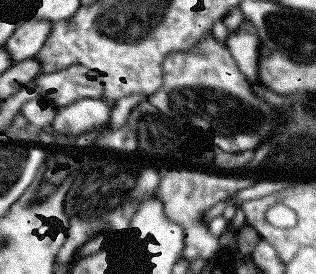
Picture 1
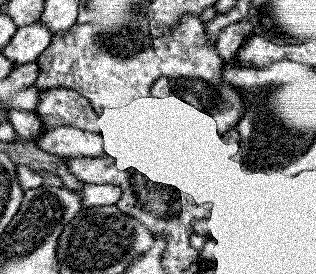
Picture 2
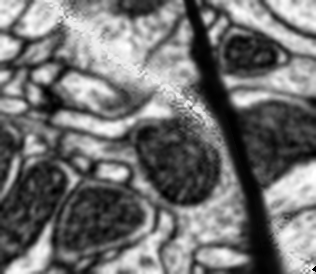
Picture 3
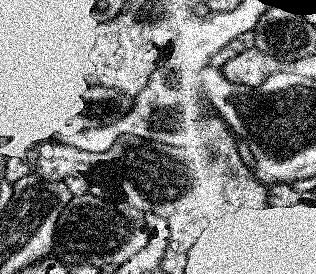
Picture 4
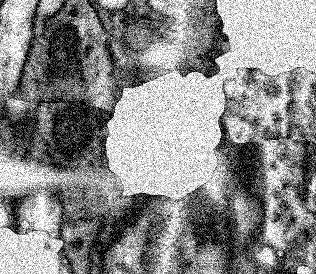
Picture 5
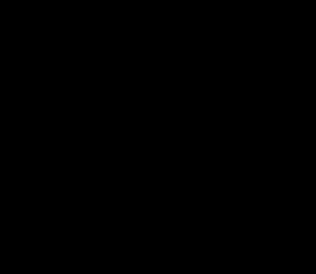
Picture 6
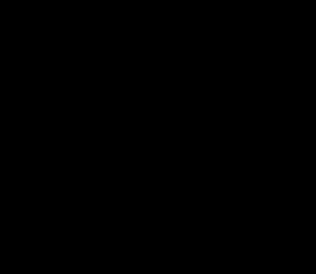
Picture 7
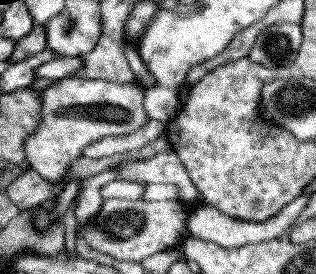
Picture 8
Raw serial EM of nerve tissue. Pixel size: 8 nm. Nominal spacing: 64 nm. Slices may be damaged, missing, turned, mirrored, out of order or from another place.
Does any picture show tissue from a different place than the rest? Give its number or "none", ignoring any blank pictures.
5

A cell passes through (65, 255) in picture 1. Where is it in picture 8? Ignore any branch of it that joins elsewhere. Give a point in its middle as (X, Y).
(131, 229)

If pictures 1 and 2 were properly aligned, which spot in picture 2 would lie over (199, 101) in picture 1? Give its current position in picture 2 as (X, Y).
(180, 88)

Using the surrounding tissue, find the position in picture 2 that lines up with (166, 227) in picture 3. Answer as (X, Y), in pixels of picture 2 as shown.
(167, 242)

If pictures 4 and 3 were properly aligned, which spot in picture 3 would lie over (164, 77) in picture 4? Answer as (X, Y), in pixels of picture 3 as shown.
(168, 62)

